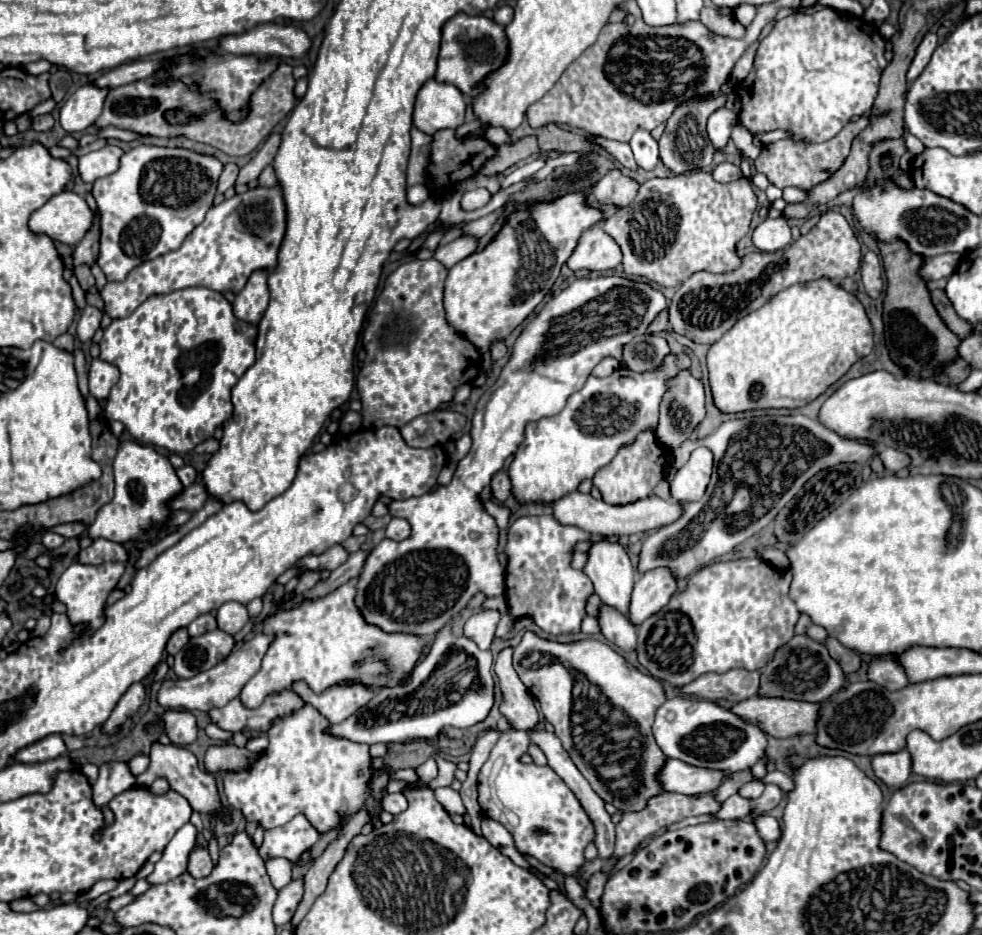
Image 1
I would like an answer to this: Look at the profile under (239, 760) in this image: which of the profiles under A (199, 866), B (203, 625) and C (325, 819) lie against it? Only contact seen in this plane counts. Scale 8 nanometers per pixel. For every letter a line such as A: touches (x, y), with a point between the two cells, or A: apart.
A: apart
B: apart
C: touches (241, 769)

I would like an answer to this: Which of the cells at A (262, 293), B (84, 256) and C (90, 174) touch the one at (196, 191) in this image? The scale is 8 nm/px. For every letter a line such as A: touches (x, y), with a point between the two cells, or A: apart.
A: apart
B: touches (99, 236)
C: touches (111, 173)

